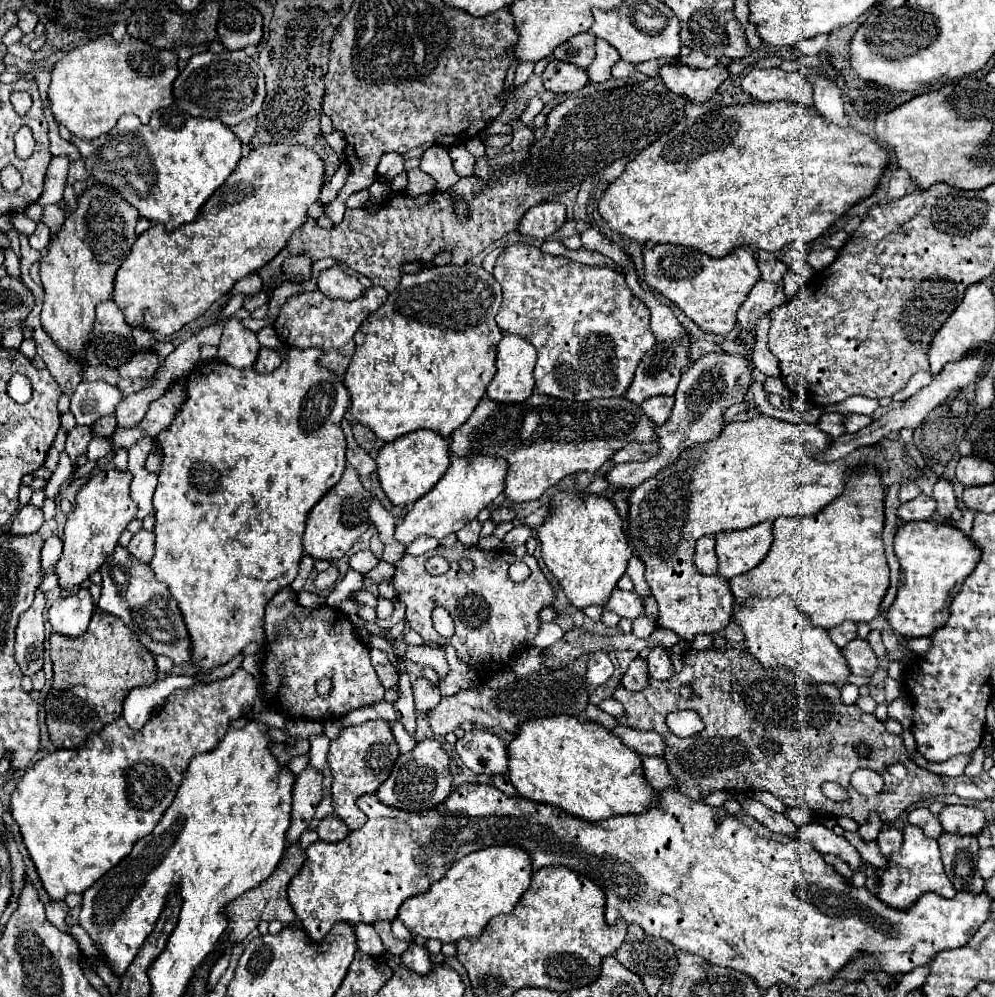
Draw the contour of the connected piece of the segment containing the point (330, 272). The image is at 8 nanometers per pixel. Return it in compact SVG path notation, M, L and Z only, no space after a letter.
M335 265L331 269L321 271L317 277L317 289L331 299L351 301L361 297L361 293L369 287L371 281L365 275L349 269L347 265Z

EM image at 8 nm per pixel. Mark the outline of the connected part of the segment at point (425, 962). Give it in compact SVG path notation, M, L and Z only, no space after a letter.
M409 945L407 951L401 955L401 963L403 963L407 969L415 971L417 975L427 975L427 973L431 971L431 965L433 965L433 963L429 961L427 949L421 947L421 945Z

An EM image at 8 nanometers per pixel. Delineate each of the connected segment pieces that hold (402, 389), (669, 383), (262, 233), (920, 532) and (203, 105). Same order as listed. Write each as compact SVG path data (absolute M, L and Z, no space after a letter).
M475 263L431 267L415 275L403 275L399 287L389 293L387 301L355 333L357 349L343 375L351 395L349 411L353 419L369 425L387 443L417 429L431 429L447 439L471 417L495 375L497 343L503 337L495 323L499 305L501 285Z
M685 333L679 337L679 341L659 341L659 345L655 345L649 353L645 353L645 357L641 359L641 365L635 371L635 379L629 387L629 391L625 393L625 397L633 403L641 403L649 397L655 395L673 395L677 389L677 383L683 375L683 365L687 367L691 359L691 337Z
M263 145L253 149L247 157L241 157L227 181L205 201L201 217L171 233L165 225L157 223L137 237L113 281L113 301L123 311L125 323L169 337L201 317L217 299L227 295L237 281L269 263L287 245L293 231L307 221L307 207L319 199L321 187L323 161L315 153L309 153L309 149L295 145Z
M943 521L903 523L895 535L895 555L901 563L901 585L887 619L893 631L903 637L929 637L945 625L951 599L979 563L979 547L959 527Z
M207 51L191 57L189 65L175 79L173 95L175 103L183 111L195 117L221 119L227 127L233 127L261 111L261 103L265 99L265 77L259 65L245 51Z

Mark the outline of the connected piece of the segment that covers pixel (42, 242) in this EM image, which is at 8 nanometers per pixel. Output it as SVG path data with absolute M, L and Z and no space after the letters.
M39 223L35 229L35 235L29 235L29 245L31 245L31 249L45 251L47 243L49 243L49 229Z

